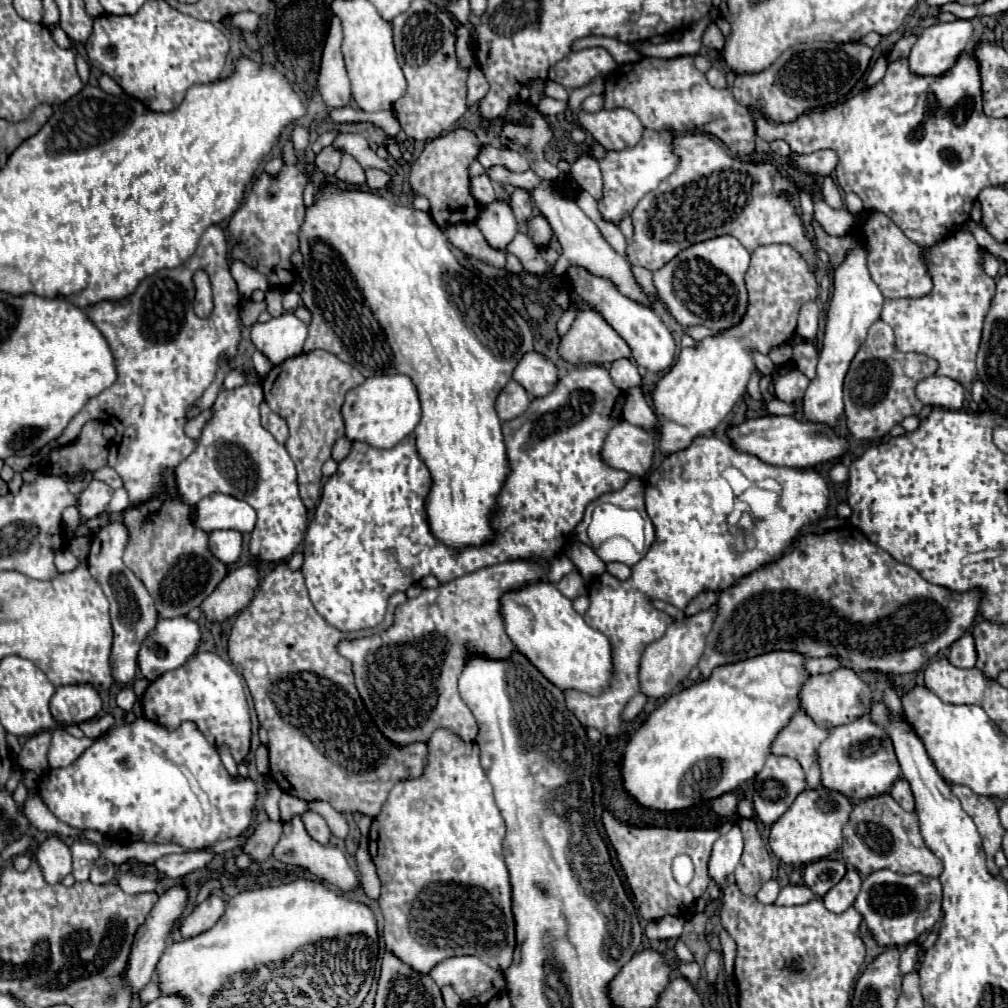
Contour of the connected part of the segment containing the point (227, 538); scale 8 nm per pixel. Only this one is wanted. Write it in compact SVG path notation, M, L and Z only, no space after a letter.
M216 530L210 532L208 540L210 552L224 564L232 564L238 560L242 550L242 534L236 530Z

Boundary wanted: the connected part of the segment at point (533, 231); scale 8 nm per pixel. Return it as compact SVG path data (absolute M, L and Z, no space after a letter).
M538 216L538 218L528 220L528 234L530 234L530 238L532 238L532 242L534 242L536 246L548 244L548 240L552 238L550 224L546 222L544 216Z

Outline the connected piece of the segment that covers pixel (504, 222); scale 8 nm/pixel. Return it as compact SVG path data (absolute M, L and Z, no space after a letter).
M494 200L492 204L488 204L484 212L480 212L480 220L476 220L476 226L484 234L486 242L500 252L506 252L508 244L520 230L510 206L504 200Z

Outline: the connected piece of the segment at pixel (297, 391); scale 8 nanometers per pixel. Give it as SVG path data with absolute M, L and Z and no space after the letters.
M312 350L302 352L294 358L288 358L280 366L274 366L266 378L262 378L264 400L272 412L282 416L290 428L290 436L286 440L286 450L296 464L300 498L306 510L314 510L320 498L320 480L322 480L322 464L330 458L334 442L344 436L344 418L342 404L348 390L360 386L364 376L356 372L350 364L336 360L330 352Z

